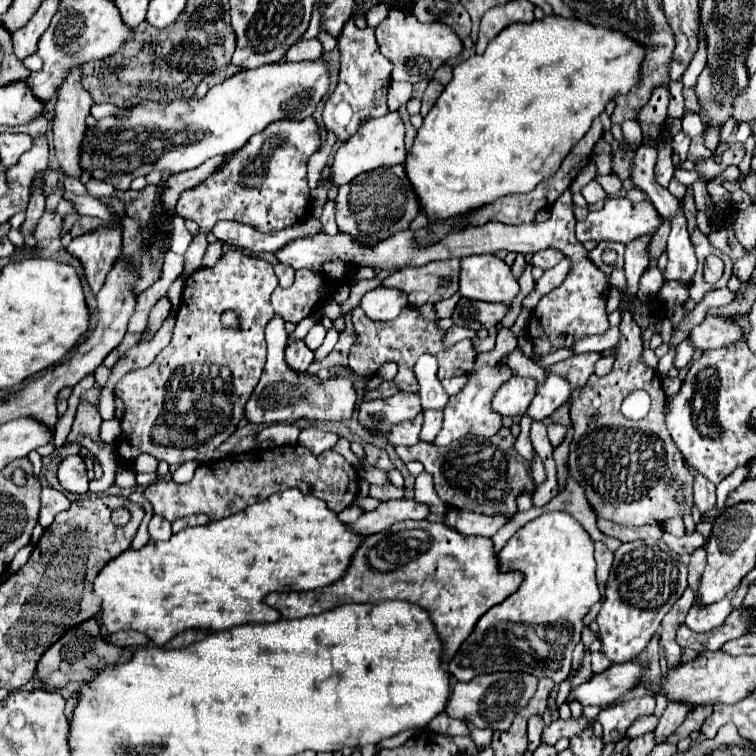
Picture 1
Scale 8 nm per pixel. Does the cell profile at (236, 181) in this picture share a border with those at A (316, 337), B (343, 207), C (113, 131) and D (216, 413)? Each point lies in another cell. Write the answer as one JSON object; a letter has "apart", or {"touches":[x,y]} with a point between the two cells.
{"A":"apart","B":"apart","C":{"touches":[264,129]},"D":{"touches":[194,271]}}

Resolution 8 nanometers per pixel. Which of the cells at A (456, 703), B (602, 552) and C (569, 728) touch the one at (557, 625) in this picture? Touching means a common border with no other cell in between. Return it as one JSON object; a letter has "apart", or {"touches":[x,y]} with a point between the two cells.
{"A":{"touches":[497,672]},"B":{"touches":[595,562]},"C":"apart"}

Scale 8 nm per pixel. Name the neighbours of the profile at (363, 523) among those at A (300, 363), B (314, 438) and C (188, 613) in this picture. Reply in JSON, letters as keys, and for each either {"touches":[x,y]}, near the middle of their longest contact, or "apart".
{"A":"apart","B":"apart","C":{"touches":[354,531]}}

